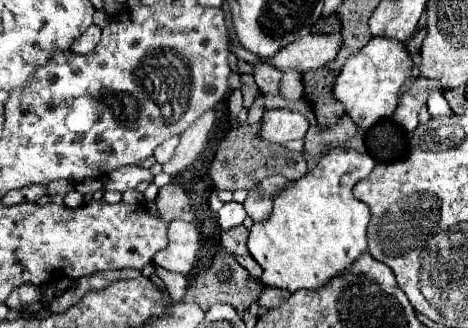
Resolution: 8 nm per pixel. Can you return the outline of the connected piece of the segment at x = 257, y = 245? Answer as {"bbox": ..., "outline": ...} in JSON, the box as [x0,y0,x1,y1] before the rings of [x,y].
{"bbox":[248,149,376,291],"outline":[[[330,149],[304,177],[290,181],[272,197],[274,209],[268,219],[254,223],[248,237],[250,255],[264,269],[260,281],[268,287],[298,291],[318,289],[352,265],[366,251],[366,227],[370,207],[352,195],[356,181],[370,175],[376,161],[354,149]]]}

